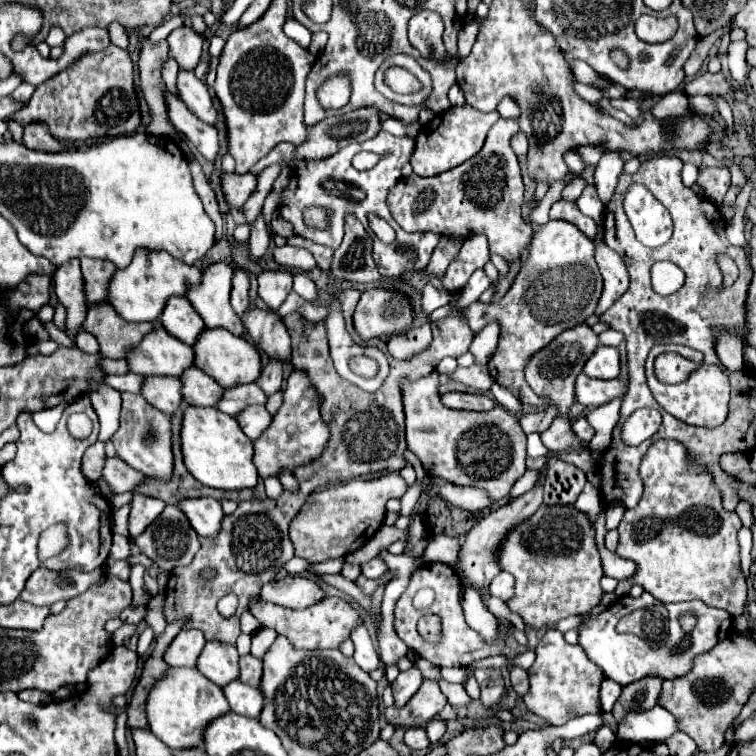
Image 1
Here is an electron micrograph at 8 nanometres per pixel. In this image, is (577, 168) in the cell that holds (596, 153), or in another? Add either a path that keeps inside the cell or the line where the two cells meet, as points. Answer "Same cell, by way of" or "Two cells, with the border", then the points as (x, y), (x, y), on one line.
Two cells, with the border (573, 150), (574, 152), (578, 152), (578, 156), (582, 158), (582, 162), (584, 162), (584, 164), (586, 164), (587, 167)

